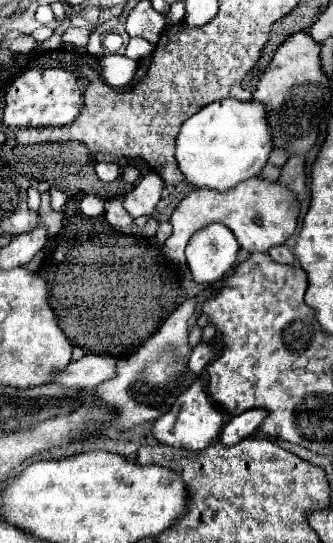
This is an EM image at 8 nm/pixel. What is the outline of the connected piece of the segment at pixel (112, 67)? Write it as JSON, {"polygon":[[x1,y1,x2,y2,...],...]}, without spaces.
{"polygon":[[107,54,99,60,99,64,101,64,99,72,103,82,115,90,127,86,137,70,137,62,121,54]]}

